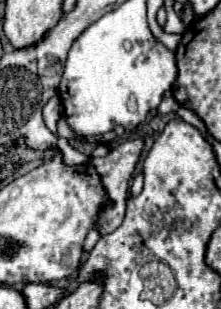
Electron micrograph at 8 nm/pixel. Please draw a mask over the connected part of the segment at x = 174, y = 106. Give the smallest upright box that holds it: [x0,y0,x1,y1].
[158,92,180,114]

